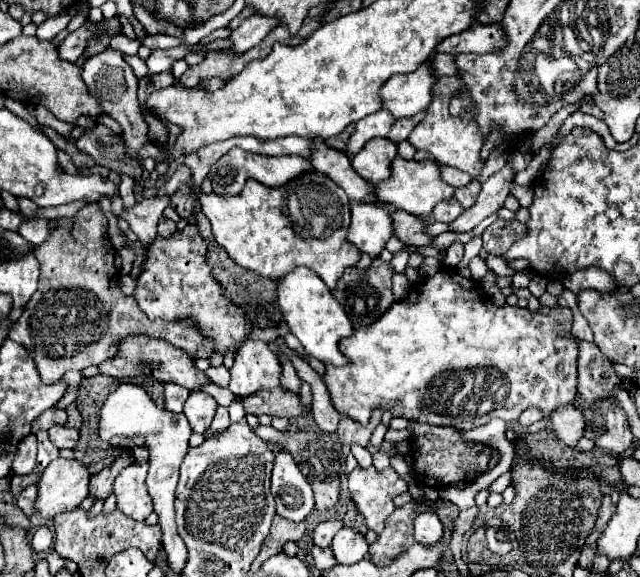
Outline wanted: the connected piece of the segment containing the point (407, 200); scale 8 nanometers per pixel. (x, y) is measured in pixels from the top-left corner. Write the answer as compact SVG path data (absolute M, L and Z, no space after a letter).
M396 156L394 164L392 164L392 178L384 180L382 184L376 184L376 188L378 188L378 198L384 204L390 204L398 210L410 212L420 218L428 216L432 212L434 204L454 196L454 188L442 180L440 166L432 158L428 158L424 162L416 162L416 160L404 160L404 158Z

